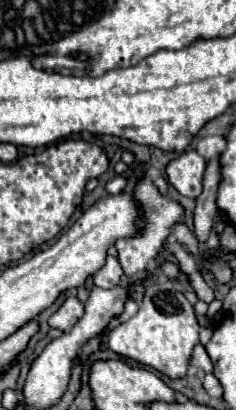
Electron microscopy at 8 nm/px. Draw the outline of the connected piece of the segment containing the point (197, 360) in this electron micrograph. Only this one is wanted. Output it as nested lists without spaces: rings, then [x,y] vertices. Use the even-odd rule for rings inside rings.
[[[197,344],[197,346],[195,346],[193,356],[191,356],[191,362],[189,362],[189,364],[191,364],[191,366],[201,368],[203,372],[211,372],[211,370],[213,370],[213,362],[209,360],[209,356],[207,356],[207,352],[205,352],[205,348],[203,348],[201,344]]]

